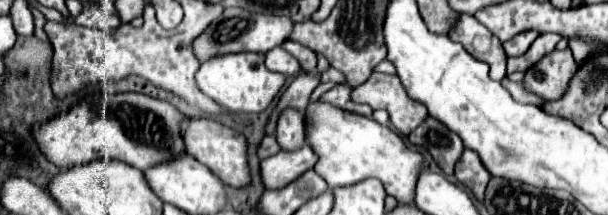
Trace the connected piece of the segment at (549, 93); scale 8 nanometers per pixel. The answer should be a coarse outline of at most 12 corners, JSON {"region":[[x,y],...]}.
{"region":[[568,48],[526,72],[528,90],[558,100],[578,66]]}

